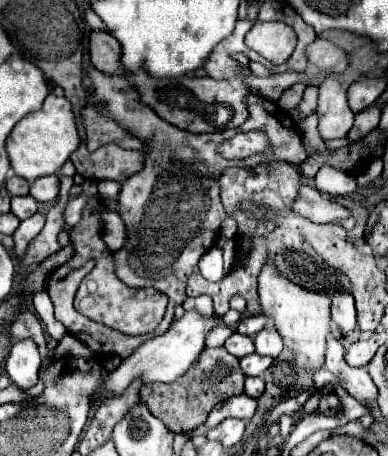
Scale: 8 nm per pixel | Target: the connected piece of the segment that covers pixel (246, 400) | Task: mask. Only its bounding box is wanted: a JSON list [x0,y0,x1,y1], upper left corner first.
[194,393,256,435]

